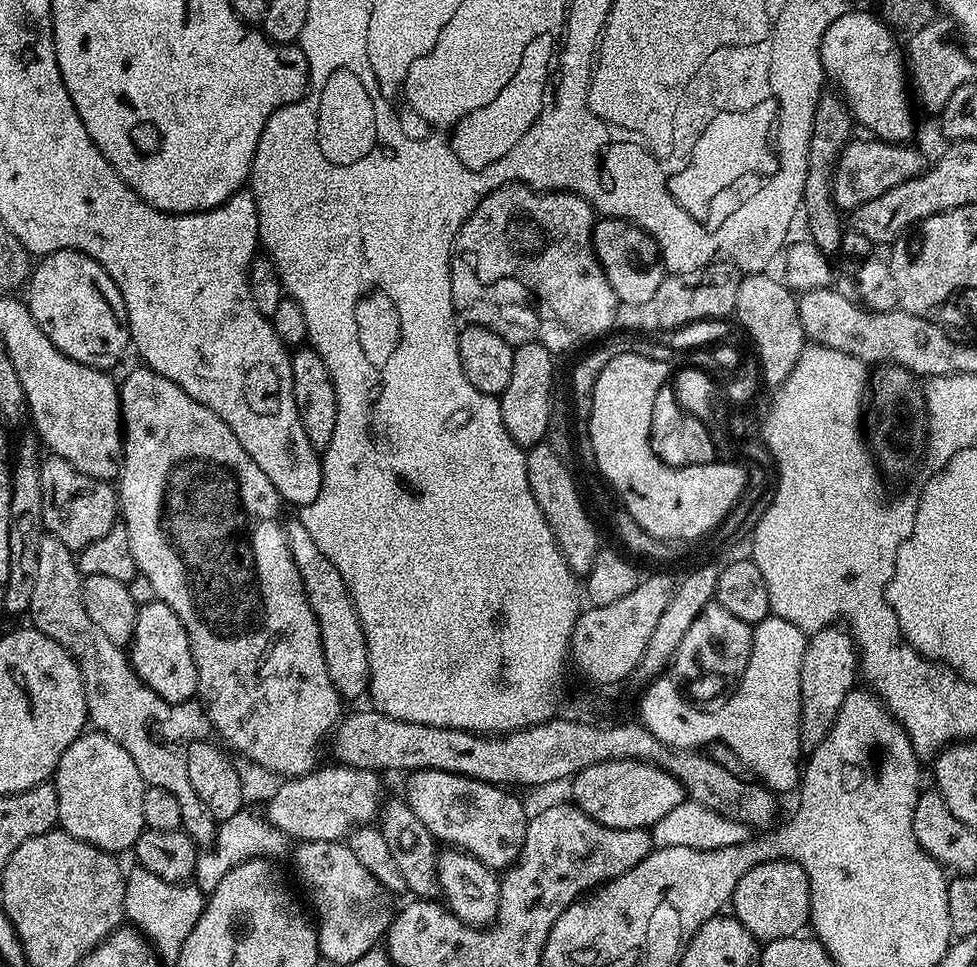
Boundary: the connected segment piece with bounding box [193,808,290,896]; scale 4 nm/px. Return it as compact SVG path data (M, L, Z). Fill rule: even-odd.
M243 808L238 814L221 821L217 827L215 842L197 853L193 876L195 887L205 896L212 895L221 878L234 866L241 865L244 861L277 858L276 856L287 850L288 844L290 848L290 838L269 823L267 817L261 813L256 814L250 808Z

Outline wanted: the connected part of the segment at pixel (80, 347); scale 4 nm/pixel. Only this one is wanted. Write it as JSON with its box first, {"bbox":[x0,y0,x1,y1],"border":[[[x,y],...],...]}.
{"bbox":[26,248,129,370],"border":[[[63,248],[48,256],[39,257],[38,263],[28,277],[27,292],[26,303],[34,322],[42,326],[46,338],[50,338],[52,345],[62,354],[74,358],[74,362],[82,362],[91,368],[112,370],[112,367],[123,358],[124,351],[129,351],[126,302],[122,302],[122,294],[114,278],[110,278],[110,274],[106,274],[106,270],[102,270],[102,266],[86,254]]]}

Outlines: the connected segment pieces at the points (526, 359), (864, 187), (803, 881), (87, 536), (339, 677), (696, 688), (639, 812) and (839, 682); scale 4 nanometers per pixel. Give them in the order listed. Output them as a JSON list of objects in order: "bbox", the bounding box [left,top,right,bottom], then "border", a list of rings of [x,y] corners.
[{"bbox":[500,344,556,449],"border":[[[521,344],[514,354],[514,374],[510,374],[510,386],[500,393],[500,409],[502,422],[514,438],[514,442],[522,449],[533,448],[536,444],[545,443],[548,428],[552,424],[552,375],[556,368],[552,365],[553,353],[541,344]]]},{"bbox":[834,139,926,210],"border":[[[850,139],[835,162],[834,195],[840,210],[851,210],[862,206],[862,202],[870,202],[870,198],[878,198],[878,194],[886,194],[886,190],[894,190],[894,186],[902,186],[902,182],[920,175],[926,167],[923,154],[916,148],[908,148],[912,146],[907,143],[867,139]]]},{"bbox":[730,860,810,941],"border":[[[761,860],[753,863],[742,882],[734,886],[730,908],[736,920],[742,922],[742,926],[746,926],[757,941],[801,935],[810,924],[810,882],[806,870],[802,870],[802,866],[793,860]]]},{"bbox":[40,455,118,550],"border":[[[45,455],[40,461],[42,478],[42,518],[47,535],[58,538],[70,549],[79,550],[98,542],[118,522],[118,492],[107,480],[82,474],[66,458]]]},{"bbox":[284,518,370,701],"border":[[[292,518],[284,524],[284,533],[288,539],[288,549],[294,558],[294,566],[298,566],[298,574],[302,578],[302,586],[306,590],[306,598],[310,602],[310,610],[314,610],[314,618],[320,627],[322,650],[326,658],[326,674],[330,674],[330,682],[339,690],[345,701],[356,700],[368,692],[370,662],[368,661],[368,643],[362,630],[360,615],[348,593],[342,574],[322,550],[310,538],[306,526],[302,526],[299,518]]]},{"bbox":[674,602,753,706],"border":[[[715,602],[705,606],[702,614],[694,618],[674,657],[675,675],[688,683],[687,695],[692,695],[693,701],[701,700],[696,702],[712,706],[735,692],[742,674],[746,674],[746,662],[750,662],[752,629],[753,625],[742,622],[742,618],[734,618],[730,610]]]},{"bbox":[571,760,686,829],"border":[[[609,760],[606,764],[586,766],[586,770],[571,777],[571,784],[571,799],[576,807],[594,822],[611,828],[651,829],[686,799],[684,787],[671,774],[642,760]]]},{"bbox":[800,626,858,748],"border":[[[829,626],[807,637],[800,671],[800,746],[817,748],[830,734],[842,702],[857,687],[858,649],[851,632],[844,626]]]}]

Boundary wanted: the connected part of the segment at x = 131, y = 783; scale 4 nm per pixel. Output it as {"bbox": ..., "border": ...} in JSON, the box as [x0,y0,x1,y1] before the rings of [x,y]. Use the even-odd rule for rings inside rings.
{"bbox":[54,731,146,854],"border":[[[85,731],[62,754],[54,773],[54,783],[58,794],[58,824],[61,829],[82,842],[90,842],[103,852],[121,854],[135,845],[137,838],[146,830],[142,818],[142,794],[145,790],[142,774],[138,774],[138,766],[134,766],[134,758],[114,742],[104,732]]]}

